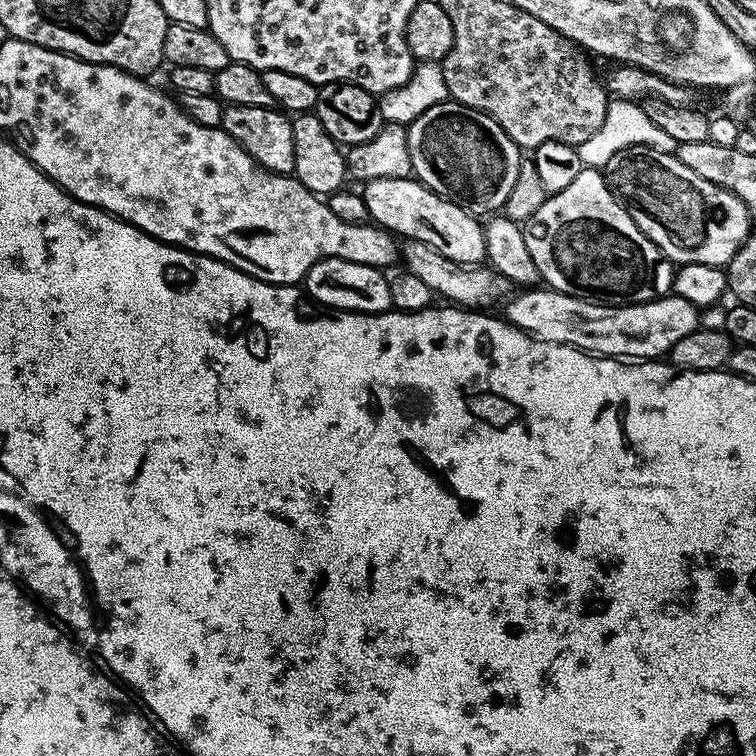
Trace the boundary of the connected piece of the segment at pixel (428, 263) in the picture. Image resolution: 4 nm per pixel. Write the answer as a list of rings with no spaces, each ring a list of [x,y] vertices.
[[[403,239],[399,247],[399,255],[405,268],[421,278],[426,286],[430,286],[435,295],[444,296],[445,301],[454,303],[459,307],[469,310],[482,310],[490,308],[490,305],[498,300],[503,301],[512,290],[512,285],[508,279],[497,274],[488,266],[467,266],[453,262],[442,254],[438,254],[432,247],[417,240]]]

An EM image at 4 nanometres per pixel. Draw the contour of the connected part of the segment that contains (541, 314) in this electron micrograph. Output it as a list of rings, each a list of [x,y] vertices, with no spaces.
[[[532,286],[527,290],[517,291],[507,301],[508,313],[506,319],[515,328],[529,332],[538,340],[549,340],[559,344],[569,344],[583,352],[590,352],[598,356],[613,358],[660,358],[672,349],[674,342],[686,338],[696,328],[701,327],[701,313],[686,298],[678,298],[675,294],[651,300],[645,304],[615,305],[611,302],[593,302],[582,296],[571,296],[565,292],[556,292],[547,286]]]

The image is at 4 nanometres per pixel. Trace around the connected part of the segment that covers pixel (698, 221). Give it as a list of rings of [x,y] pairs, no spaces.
[[[630,146],[626,150],[618,150],[606,162],[602,169],[608,188],[615,194],[622,207],[628,211],[630,218],[658,246],[661,252],[672,261],[673,265],[705,264],[715,268],[727,266],[736,252],[744,244],[749,243],[748,219],[750,213],[747,206],[730,190],[720,188],[714,182],[702,178],[690,166],[686,166],[671,152],[663,152],[650,146]]]

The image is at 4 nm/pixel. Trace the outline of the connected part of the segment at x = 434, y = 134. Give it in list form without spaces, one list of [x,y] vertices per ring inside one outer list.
[[[449,98],[438,102],[438,106],[430,106],[426,114],[418,114],[418,118],[407,125],[407,130],[412,176],[421,184],[462,206],[477,218],[483,217],[483,212],[496,214],[503,209],[506,198],[510,198],[510,190],[514,190],[514,181],[518,178],[522,149],[512,141],[510,134],[506,134],[506,130],[502,130],[502,126],[498,126],[494,118],[490,118],[490,114]]]

